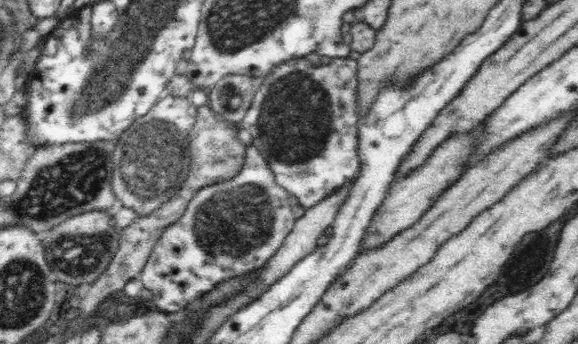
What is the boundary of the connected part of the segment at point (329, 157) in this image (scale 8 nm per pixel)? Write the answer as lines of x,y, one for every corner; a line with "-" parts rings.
348,57
335,58
328,65
315,66
306,58
278,64
262,77
262,84
254,92
253,103
239,124
239,128
247,129
251,134
252,144
266,158
277,184
295,195
305,209
317,205
333,190
355,179
359,171
358,116
353,113
356,109
357,69
358,62

